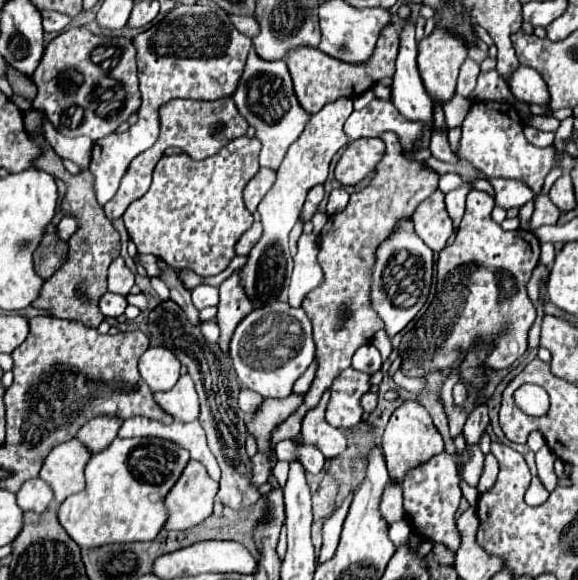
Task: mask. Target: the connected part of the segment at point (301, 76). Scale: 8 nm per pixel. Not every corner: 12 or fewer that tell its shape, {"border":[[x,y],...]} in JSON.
{"border":[[382,30],[368,64],[294,48],[288,70],[308,114],[394,74],[398,32]]}

